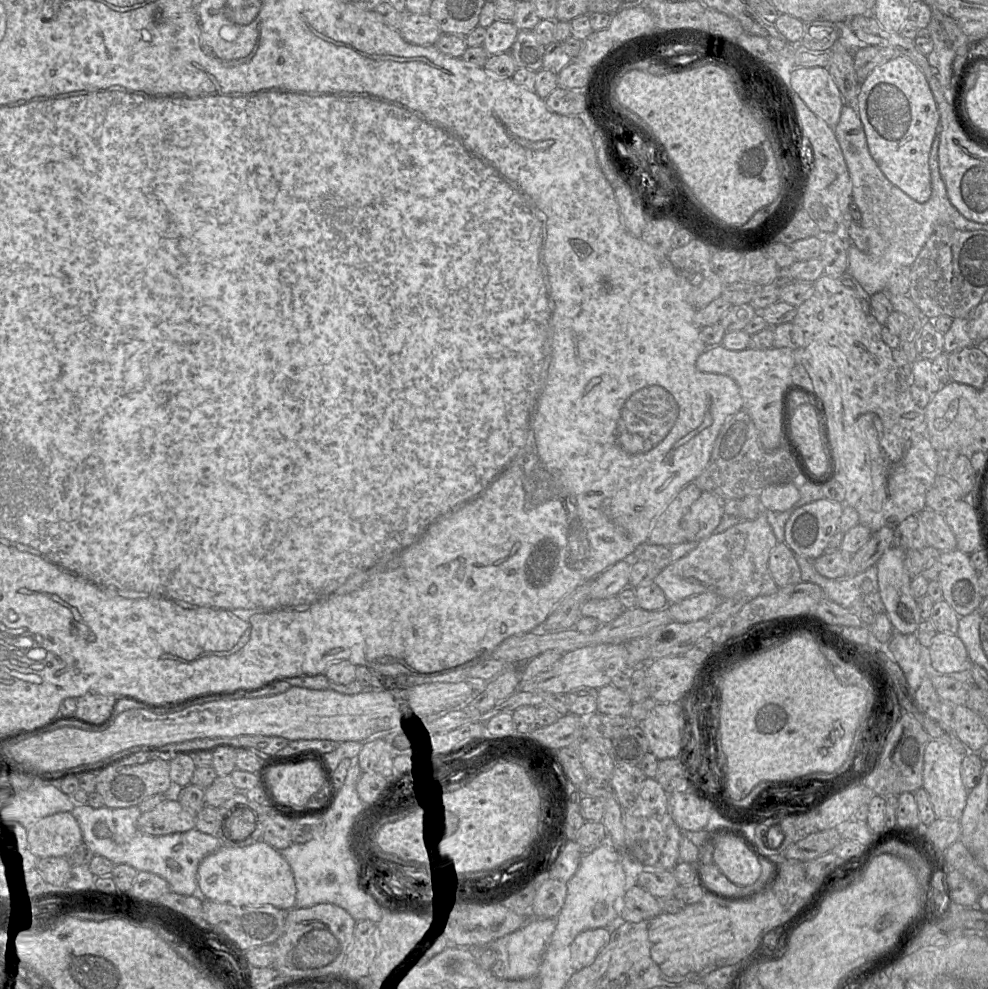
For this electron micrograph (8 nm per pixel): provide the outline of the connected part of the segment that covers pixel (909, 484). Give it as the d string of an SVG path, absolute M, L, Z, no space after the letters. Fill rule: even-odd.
M845 272L837 278L822 275L813 283L812 294L798 307L796 315L791 321L793 328L790 331L790 342L785 348L793 351L796 363L800 363L808 373L813 390L819 395L825 408L830 440L836 460L836 474L834 480L838 481L845 490L845 505L853 507L859 515L859 524L870 529L872 533L882 527L895 529L910 515L917 514L926 508L926 493L937 475L938 452L929 441L924 409L917 406L911 398L909 382L899 371L892 359L892 349L881 338L882 325L872 314L870 296L864 291L856 279Z

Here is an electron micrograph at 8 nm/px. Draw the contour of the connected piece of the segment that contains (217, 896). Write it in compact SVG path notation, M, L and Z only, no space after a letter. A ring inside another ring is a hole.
M263 840L245 847L222 846L207 855L198 866L197 892L203 899L234 906L272 905L283 911L295 907L296 887L290 865Z

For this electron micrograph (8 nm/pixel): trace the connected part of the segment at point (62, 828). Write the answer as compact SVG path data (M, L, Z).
M58 812L25 826L25 847L40 858L66 857L82 842L79 824L69 812Z

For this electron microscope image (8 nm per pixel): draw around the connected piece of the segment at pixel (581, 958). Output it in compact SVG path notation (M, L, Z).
M594 928L580 932L570 948L572 971L579 971L592 964L609 942L611 928Z

